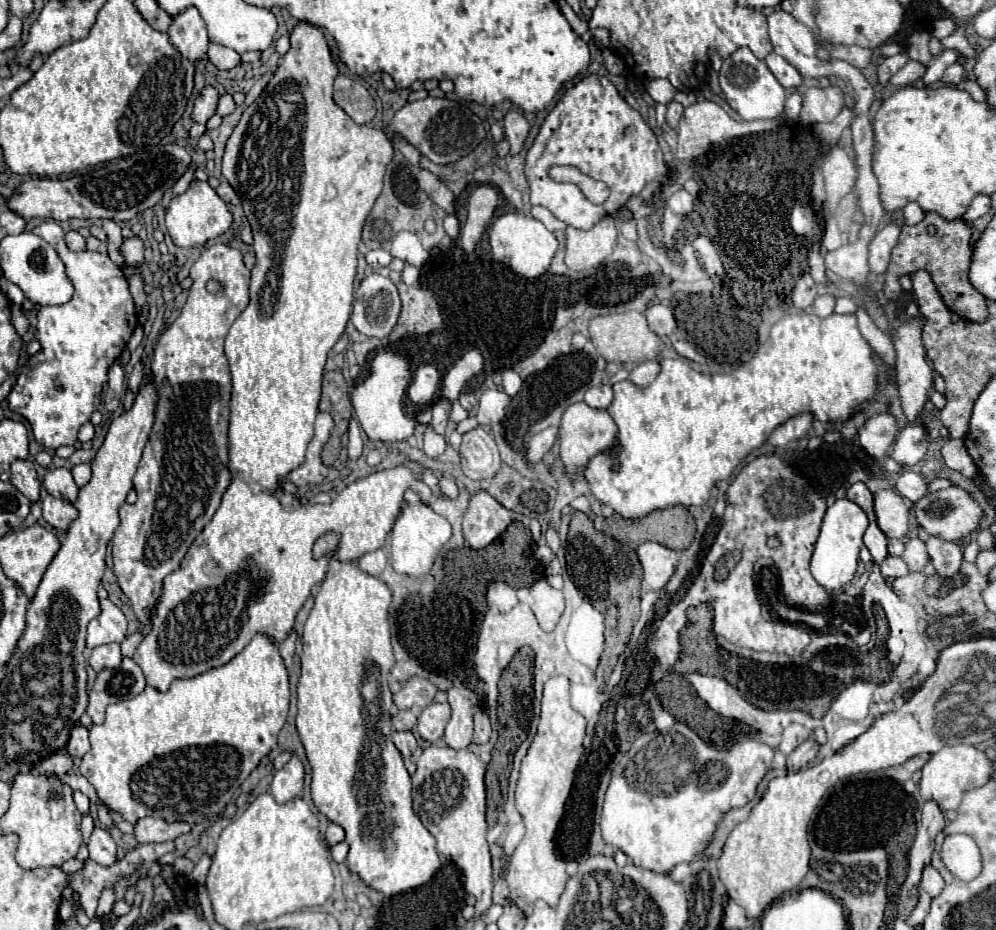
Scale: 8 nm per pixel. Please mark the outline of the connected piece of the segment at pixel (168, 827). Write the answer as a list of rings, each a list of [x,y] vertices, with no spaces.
[[[142,818],[134,826],[134,838],[140,844],[166,842],[166,840],[174,840],[176,836],[180,836],[180,834],[184,834],[188,830],[190,830],[190,826],[186,822],[168,824],[168,822],[160,820],[160,818]]]

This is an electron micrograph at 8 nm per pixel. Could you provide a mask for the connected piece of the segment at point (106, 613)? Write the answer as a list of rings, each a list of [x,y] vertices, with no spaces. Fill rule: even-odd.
[[[100,600],[100,606],[102,606],[100,616],[90,620],[88,624],[88,636],[86,636],[88,648],[110,644],[110,642],[122,642],[126,634],[128,622],[122,610],[110,600]]]

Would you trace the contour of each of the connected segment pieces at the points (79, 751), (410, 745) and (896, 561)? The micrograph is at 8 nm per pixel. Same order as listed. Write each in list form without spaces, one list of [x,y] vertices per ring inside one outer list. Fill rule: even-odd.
[[[74,726],[72,734],[70,734],[70,740],[66,744],[66,752],[72,756],[72,758],[82,758],[86,752],[90,750],[90,742],[88,742],[88,728],[84,726]]]
[[[392,732],[392,740],[394,740],[396,748],[400,750],[400,754],[402,754],[406,760],[408,760],[408,758],[416,752],[416,748],[418,748],[418,742],[416,742],[416,738],[414,738],[412,732]]]
[[[888,556],[888,558],[880,564],[880,572],[882,572],[884,578],[898,578],[898,576],[908,574],[908,568],[906,568],[906,562],[904,562],[902,558]]]

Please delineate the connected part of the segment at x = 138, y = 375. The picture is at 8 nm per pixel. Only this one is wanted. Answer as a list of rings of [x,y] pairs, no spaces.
[[[140,361],[135,365],[133,371],[131,372],[128,378],[127,388],[133,392],[138,392],[142,378],[143,378],[143,364]]]

